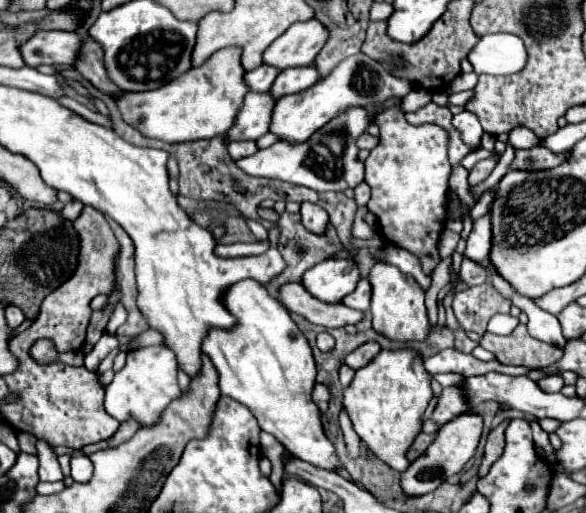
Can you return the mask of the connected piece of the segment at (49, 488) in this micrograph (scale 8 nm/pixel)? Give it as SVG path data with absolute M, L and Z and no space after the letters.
M57 481L52 483L39 482L36 486L36 492L40 495L51 495L62 491L64 487L65 485L63 481Z

